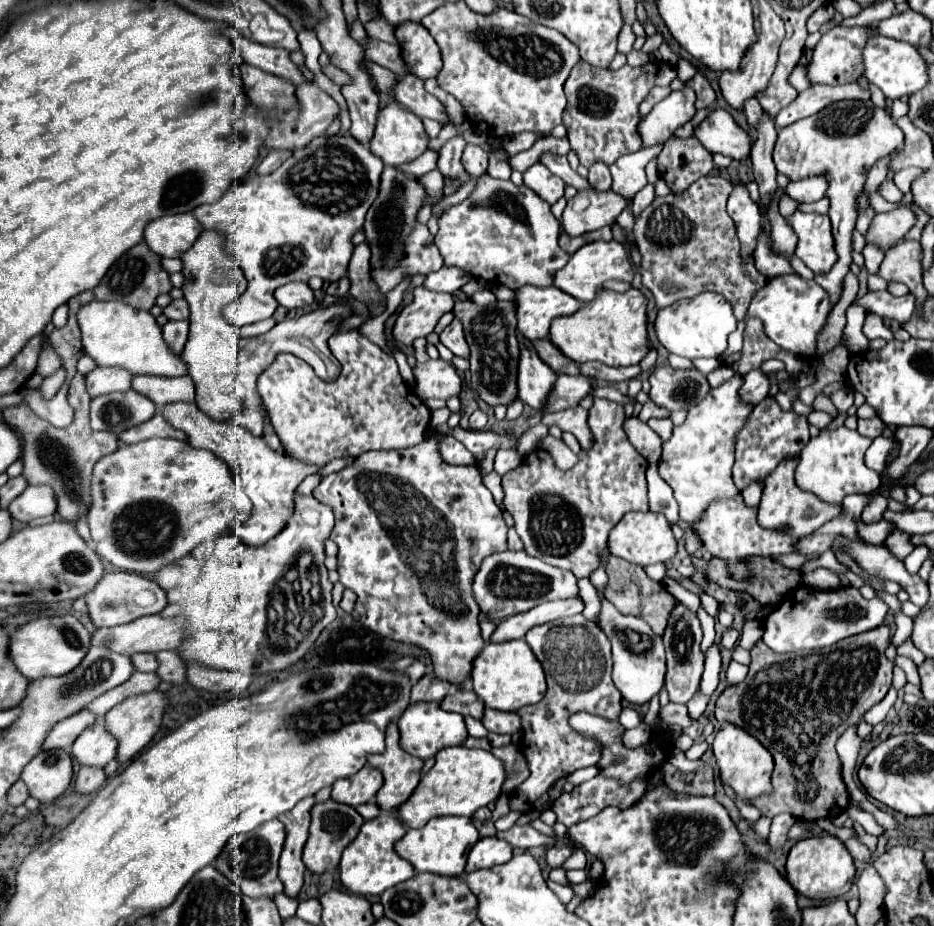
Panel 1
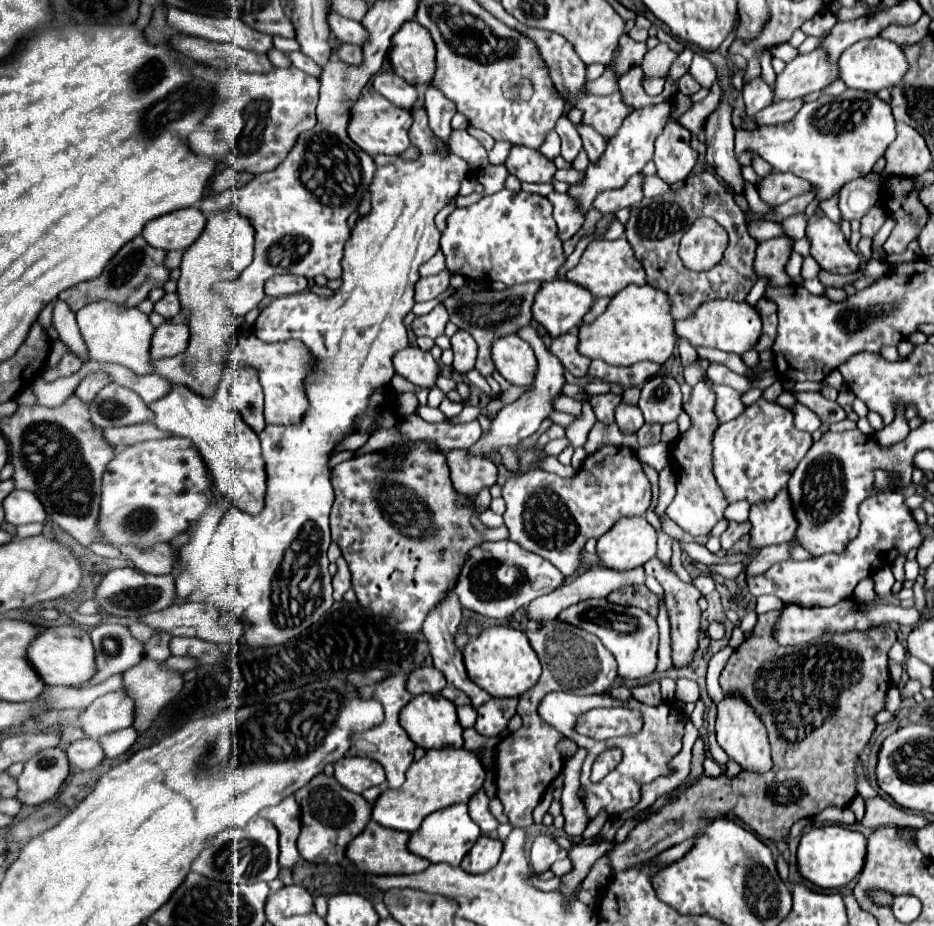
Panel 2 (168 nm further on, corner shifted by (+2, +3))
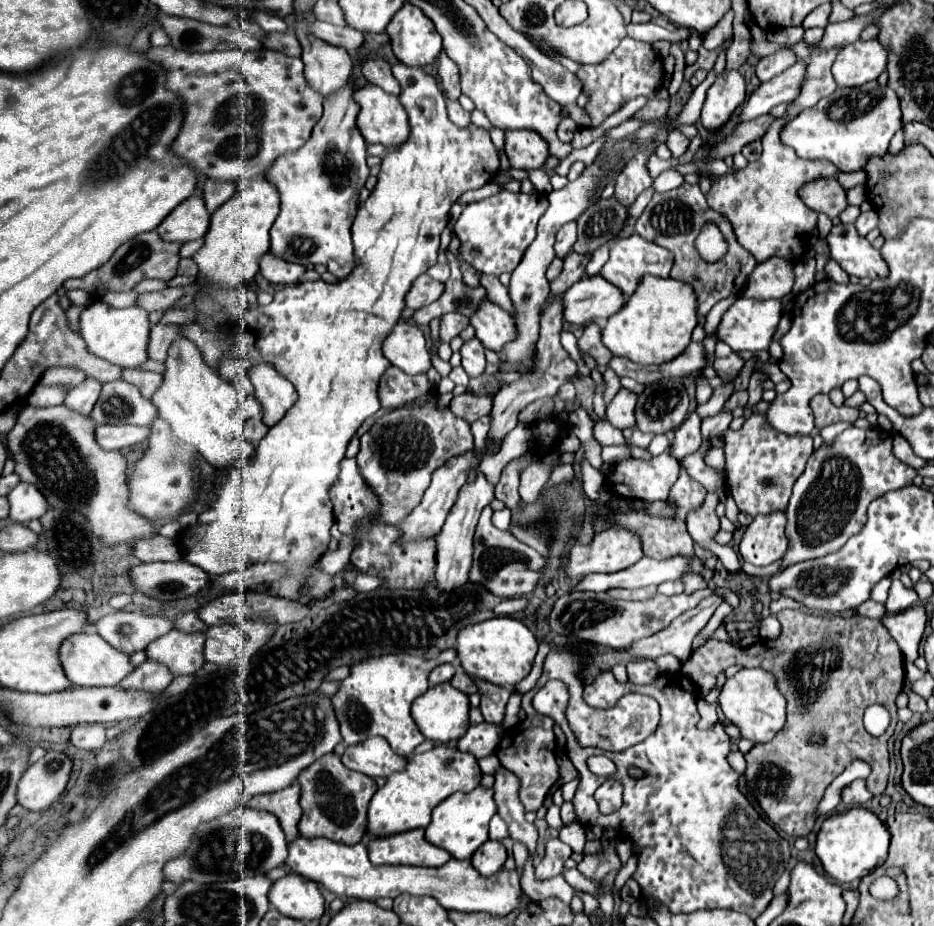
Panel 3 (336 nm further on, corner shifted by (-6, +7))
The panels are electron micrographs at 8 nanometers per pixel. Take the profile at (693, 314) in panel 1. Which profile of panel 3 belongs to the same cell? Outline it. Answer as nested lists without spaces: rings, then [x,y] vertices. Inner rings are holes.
[[[738,297],[734,305],[722,315],[722,321],[716,329],[718,341],[724,341],[730,345],[732,351],[764,351],[768,349],[772,335],[778,327],[778,321],[782,317],[782,307],[778,299],[748,299],[748,297]]]

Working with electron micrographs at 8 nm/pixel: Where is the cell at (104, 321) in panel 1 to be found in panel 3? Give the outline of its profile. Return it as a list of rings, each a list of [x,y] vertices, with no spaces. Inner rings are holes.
[[[94,301],[80,315],[80,335],[84,337],[88,349],[118,367],[140,367],[148,361],[148,333],[150,321],[148,313],[140,307],[116,309],[104,301]]]

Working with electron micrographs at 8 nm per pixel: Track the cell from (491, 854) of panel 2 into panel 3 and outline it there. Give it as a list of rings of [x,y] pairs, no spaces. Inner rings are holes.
[[[490,839],[484,845],[480,845],[480,849],[472,855],[470,861],[480,875],[494,875],[500,869],[500,865],[504,865],[506,857],[506,847]]]

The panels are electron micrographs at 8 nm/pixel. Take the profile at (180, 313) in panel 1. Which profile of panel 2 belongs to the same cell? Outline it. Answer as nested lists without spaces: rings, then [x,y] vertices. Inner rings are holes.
[[[166,293],[158,303],[154,303],[154,311],[160,313],[164,319],[172,319],[180,311],[178,293]]]

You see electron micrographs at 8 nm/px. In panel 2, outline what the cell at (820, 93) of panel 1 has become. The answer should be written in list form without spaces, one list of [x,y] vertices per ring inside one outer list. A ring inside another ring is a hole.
[[[802,99],[796,101],[776,101],[768,105],[764,111],[756,113],[758,125],[776,125],[776,123],[788,123],[802,107]]]

